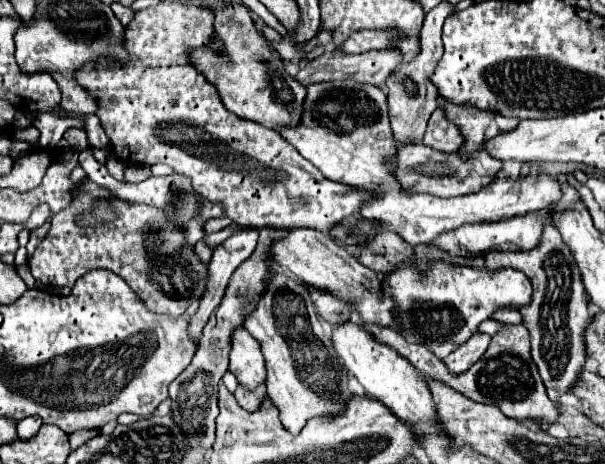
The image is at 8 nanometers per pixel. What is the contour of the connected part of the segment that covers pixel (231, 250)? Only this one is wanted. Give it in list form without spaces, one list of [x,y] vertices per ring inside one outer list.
[[[255,229],[251,231],[239,231],[233,233],[221,247],[215,249],[213,259],[209,263],[209,289],[205,289],[205,297],[201,297],[201,305],[197,315],[193,315],[189,333],[193,337],[199,337],[205,321],[209,319],[209,313],[217,307],[217,301],[221,301],[221,293],[225,293],[225,285],[229,283],[229,277],[233,271],[255,251],[259,233]]]

